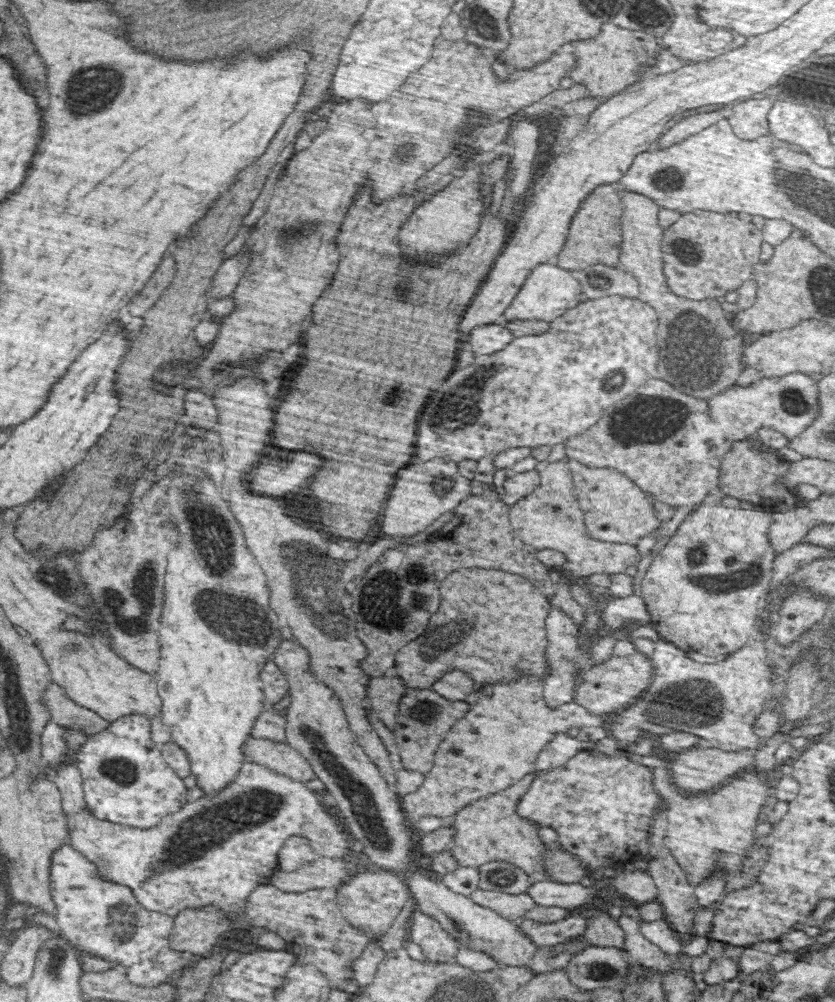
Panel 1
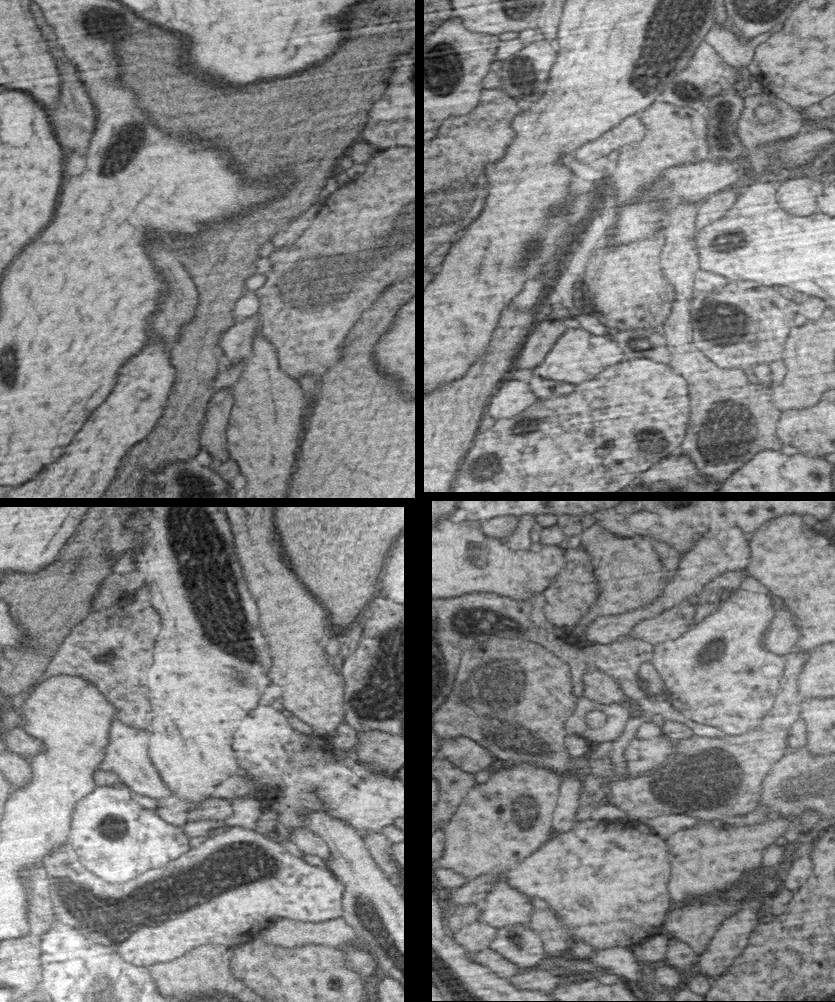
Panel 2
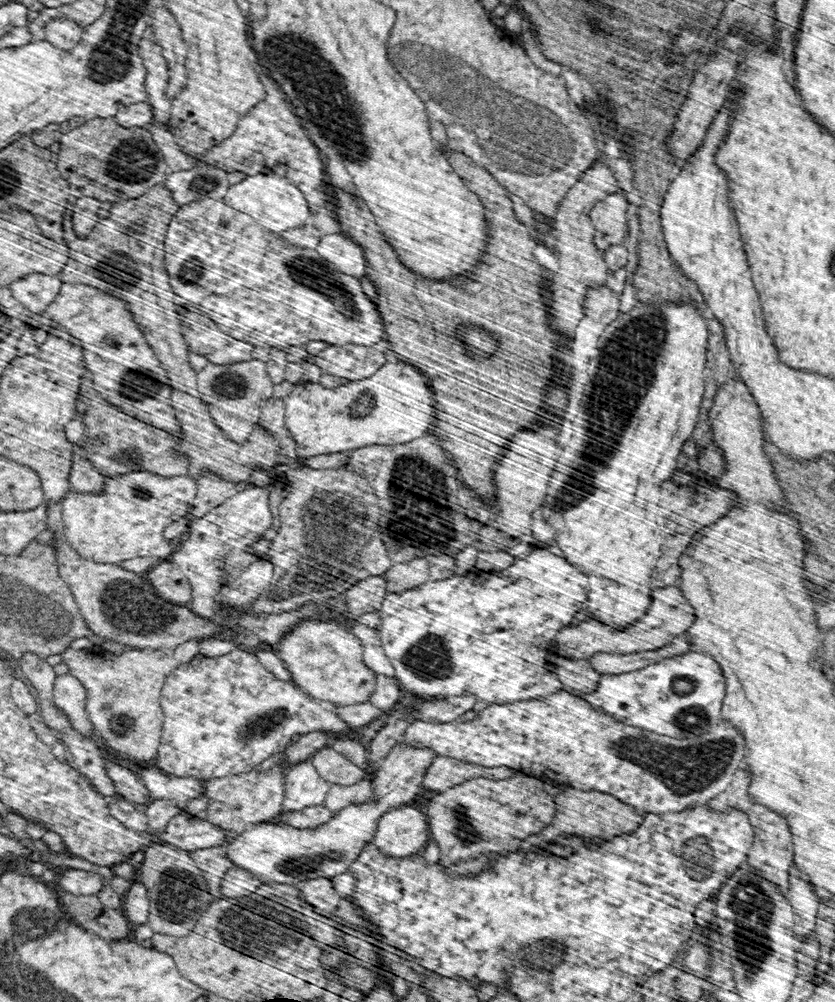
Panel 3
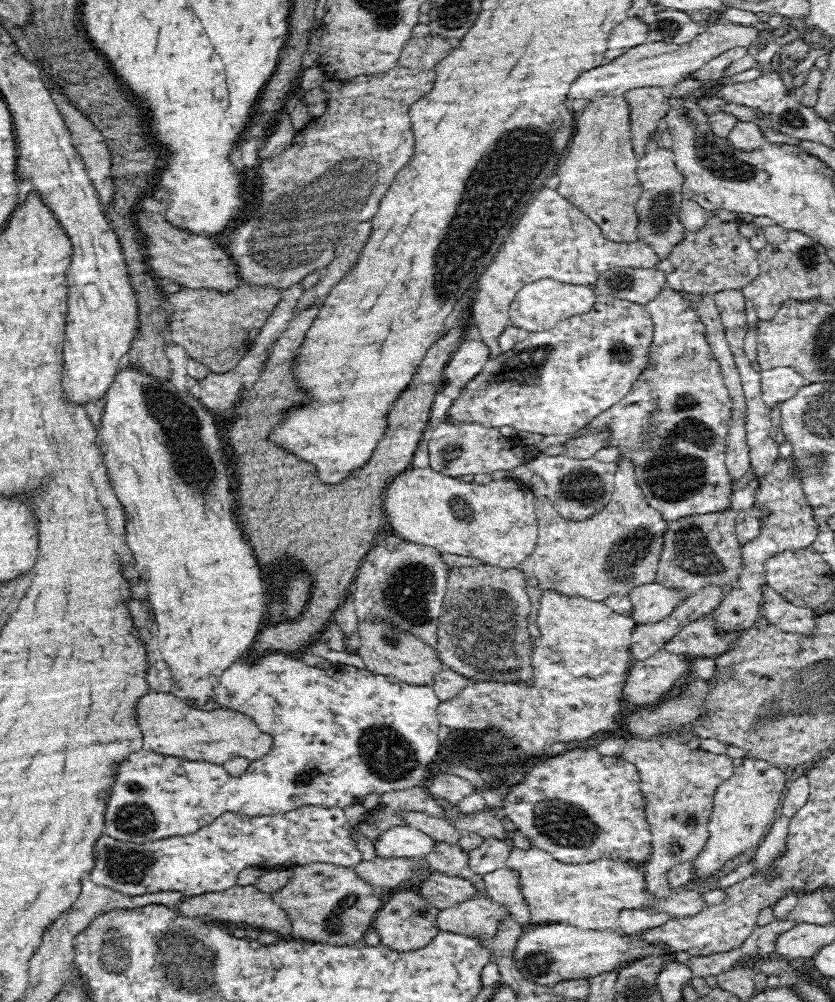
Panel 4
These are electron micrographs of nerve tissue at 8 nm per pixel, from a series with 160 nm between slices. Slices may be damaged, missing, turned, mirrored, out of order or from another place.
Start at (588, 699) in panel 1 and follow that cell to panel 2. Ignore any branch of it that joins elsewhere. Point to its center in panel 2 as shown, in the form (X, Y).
(641, 757)

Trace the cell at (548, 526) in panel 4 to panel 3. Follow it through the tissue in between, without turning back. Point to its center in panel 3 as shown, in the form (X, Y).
(125, 256)

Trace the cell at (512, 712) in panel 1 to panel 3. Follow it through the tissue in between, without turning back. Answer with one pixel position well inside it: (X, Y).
(327, 659)

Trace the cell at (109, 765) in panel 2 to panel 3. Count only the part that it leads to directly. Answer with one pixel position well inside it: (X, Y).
(670, 615)

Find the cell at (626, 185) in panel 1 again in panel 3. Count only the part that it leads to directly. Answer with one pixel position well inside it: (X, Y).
(20, 89)

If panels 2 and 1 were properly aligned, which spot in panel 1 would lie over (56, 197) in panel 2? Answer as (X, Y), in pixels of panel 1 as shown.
(22, 161)

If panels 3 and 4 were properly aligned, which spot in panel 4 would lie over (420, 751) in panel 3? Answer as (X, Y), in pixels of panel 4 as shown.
(395, 847)

